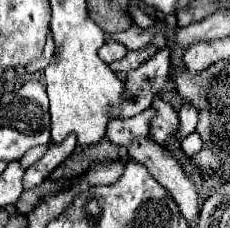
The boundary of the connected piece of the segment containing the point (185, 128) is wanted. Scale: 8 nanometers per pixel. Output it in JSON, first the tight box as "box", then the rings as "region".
{"box":[175,103,199,141],"region":[[[185,103],[181,107],[181,111],[179,111],[179,129],[175,133],[175,139],[183,141],[185,137],[189,137],[195,131],[195,127],[197,127],[197,119],[199,119],[199,115],[197,115],[195,107]]]}

